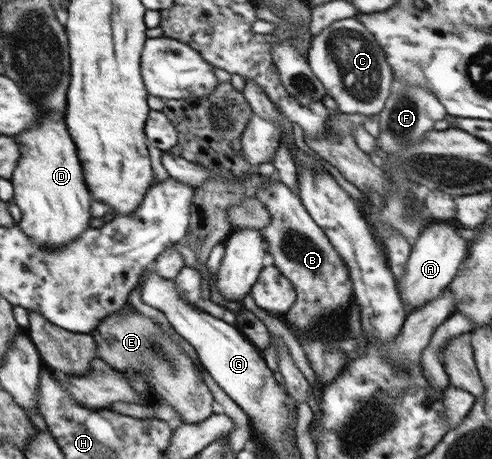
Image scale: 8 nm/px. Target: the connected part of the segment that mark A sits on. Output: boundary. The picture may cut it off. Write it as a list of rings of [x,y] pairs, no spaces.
[[[434,221],[428,224],[411,246],[405,261],[404,273],[397,281],[397,290],[405,309],[418,310],[430,299],[436,299],[448,289],[447,285],[456,277],[469,253],[469,243],[458,234],[462,228],[454,221]]]

